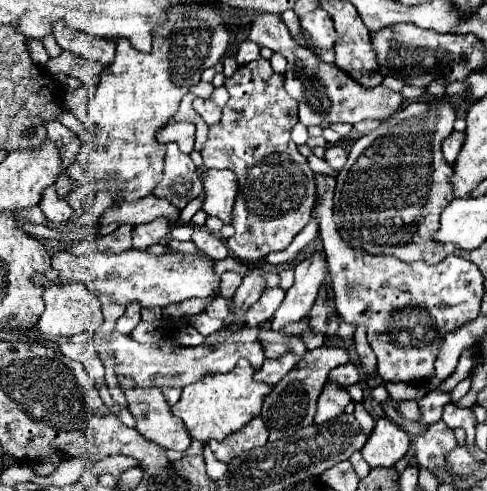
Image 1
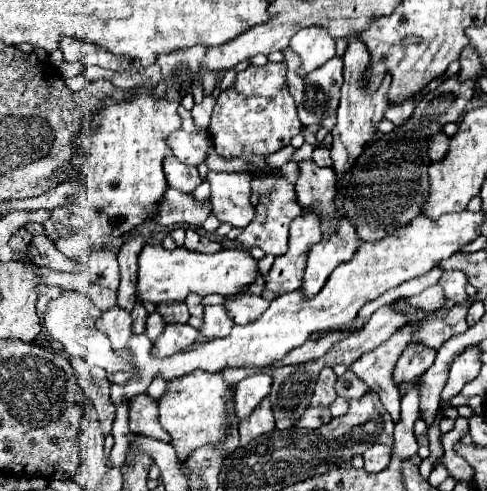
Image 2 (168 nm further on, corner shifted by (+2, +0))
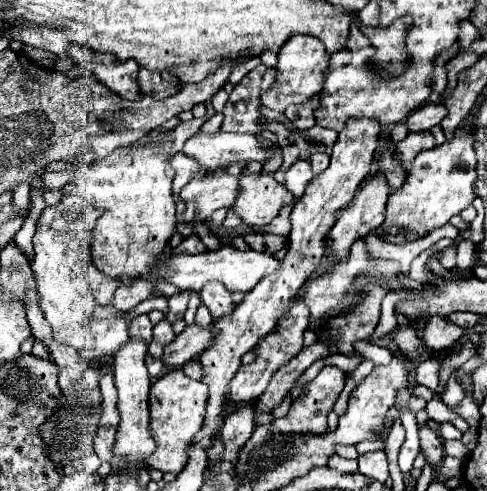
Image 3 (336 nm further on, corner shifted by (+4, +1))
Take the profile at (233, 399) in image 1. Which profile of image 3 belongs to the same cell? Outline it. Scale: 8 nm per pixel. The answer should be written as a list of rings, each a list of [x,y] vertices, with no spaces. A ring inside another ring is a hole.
[[[168,370],[150,386],[150,426],[156,438],[156,450],[148,456],[148,468],[178,474],[188,460],[188,446],[202,428],[206,412],[206,384],[186,378],[182,370]]]

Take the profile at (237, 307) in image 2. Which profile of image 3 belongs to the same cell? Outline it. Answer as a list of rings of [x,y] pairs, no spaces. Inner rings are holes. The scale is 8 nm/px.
[[[208,282],[208,286],[200,290],[200,298],[202,304],[206,304],[206,308],[210,310],[212,318],[216,320],[230,314],[236,308],[232,302],[232,294],[224,286],[220,286],[220,282]]]

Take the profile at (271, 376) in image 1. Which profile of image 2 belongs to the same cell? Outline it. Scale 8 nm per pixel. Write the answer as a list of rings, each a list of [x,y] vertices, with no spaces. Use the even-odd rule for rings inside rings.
[[[254,373],[246,379],[242,379],[240,383],[236,383],[236,415],[238,419],[246,419],[252,409],[270,393],[272,387],[272,375],[268,373]]]

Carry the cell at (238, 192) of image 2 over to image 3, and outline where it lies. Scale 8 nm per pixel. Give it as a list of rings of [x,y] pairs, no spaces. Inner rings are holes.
[[[244,176],[242,190],[232,206],[242,220],[250,226],[270,224],[286,204],[294,204],[296,198],[274,176]]]

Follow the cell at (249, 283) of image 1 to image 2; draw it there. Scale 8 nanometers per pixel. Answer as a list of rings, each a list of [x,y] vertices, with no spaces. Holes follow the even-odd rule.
[[[206,307],[204,309],[204,327],[200,329],[200,335],[204,339],[214,339],[214,337],[226,337],[232,329],[234,321],[230,319],[226,307]]]

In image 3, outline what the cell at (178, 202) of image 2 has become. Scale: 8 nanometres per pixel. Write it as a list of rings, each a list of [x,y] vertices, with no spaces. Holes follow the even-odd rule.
[[[228,174],[192,180],[188,186],[184,186],[182,194],[178,196],[180,200],[186,202],[184,220],[192,224],[194,214],[200,214],[200,218],[206,220],[212,216],[214,210],[230,208],[238,192],[240,192],[240,180]]]

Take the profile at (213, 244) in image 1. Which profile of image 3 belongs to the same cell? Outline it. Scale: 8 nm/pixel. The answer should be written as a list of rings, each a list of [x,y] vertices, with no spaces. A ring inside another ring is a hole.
[[[190,234],[188,238],[184,238],[176,248],[172,248],[172,254],[202,254],[208,248],[204,246],[204,242],[198,238],[198,234]]]

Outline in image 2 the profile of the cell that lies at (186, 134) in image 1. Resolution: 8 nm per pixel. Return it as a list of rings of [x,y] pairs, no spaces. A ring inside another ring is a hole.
[[[178,129],[166,139],[166,143],[172,149],[172,155],[176,155],[182,163],[194,167],[198,167],[206,159],[208,149],[212,147],[212,139],[208,131],[186,133],[184,129]]]

